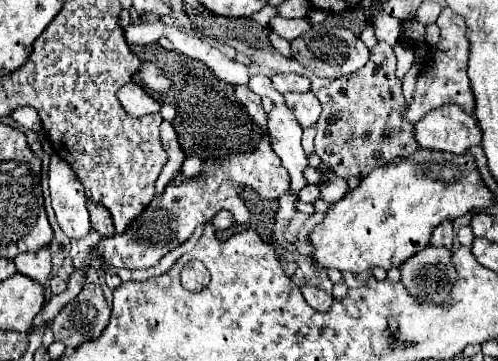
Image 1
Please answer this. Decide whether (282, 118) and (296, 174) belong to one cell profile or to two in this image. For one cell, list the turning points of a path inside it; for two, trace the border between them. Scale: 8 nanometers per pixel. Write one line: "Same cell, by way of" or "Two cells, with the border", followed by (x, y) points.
Same cell, by way of (285, 145)

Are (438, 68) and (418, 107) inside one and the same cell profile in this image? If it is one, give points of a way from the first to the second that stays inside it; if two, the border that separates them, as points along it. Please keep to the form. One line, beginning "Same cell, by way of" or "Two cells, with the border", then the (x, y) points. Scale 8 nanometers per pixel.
Same cell, by way of (434, 87), (420, 108)

